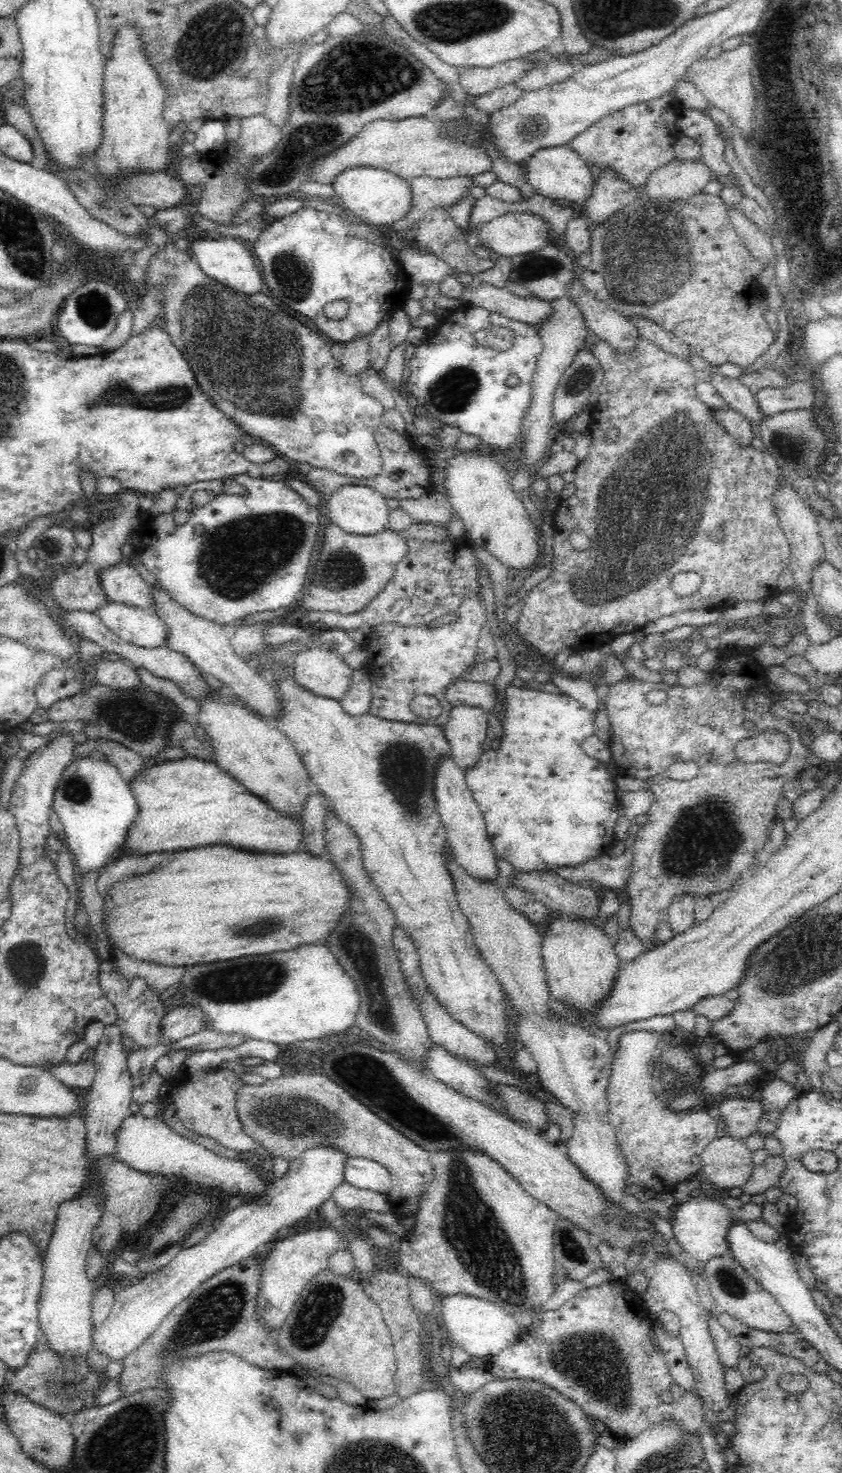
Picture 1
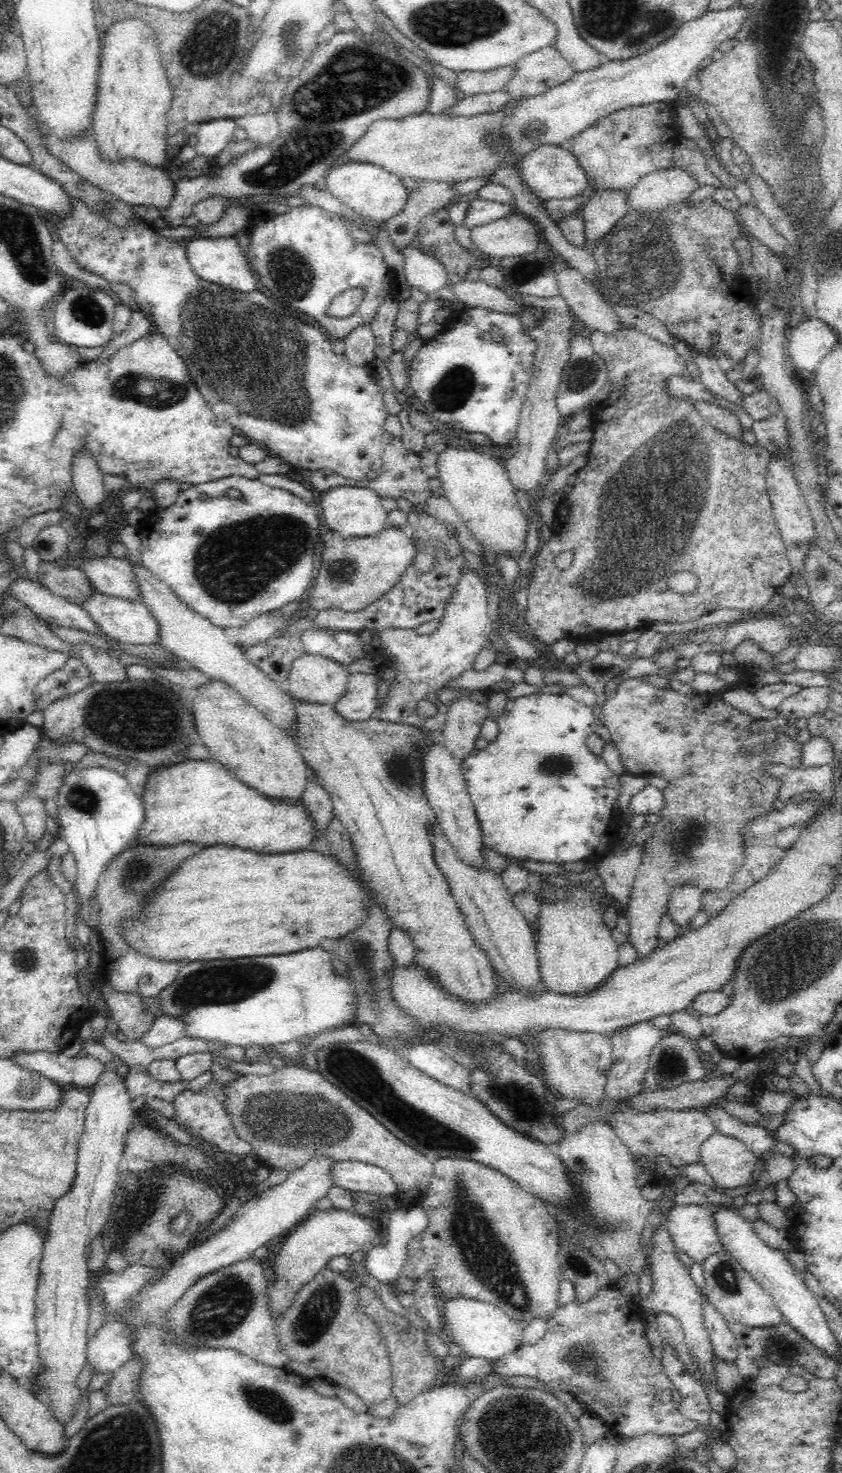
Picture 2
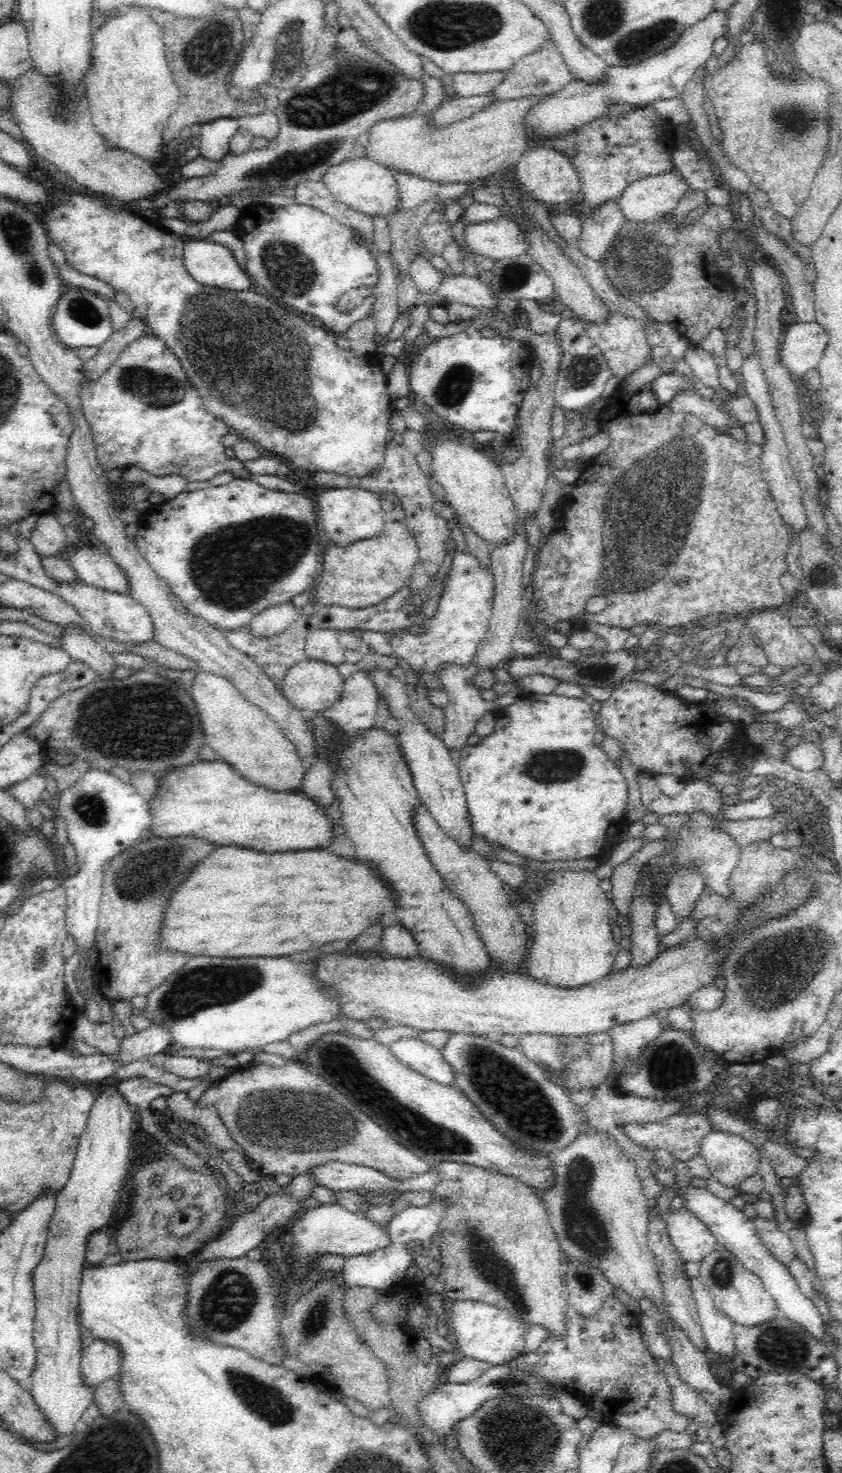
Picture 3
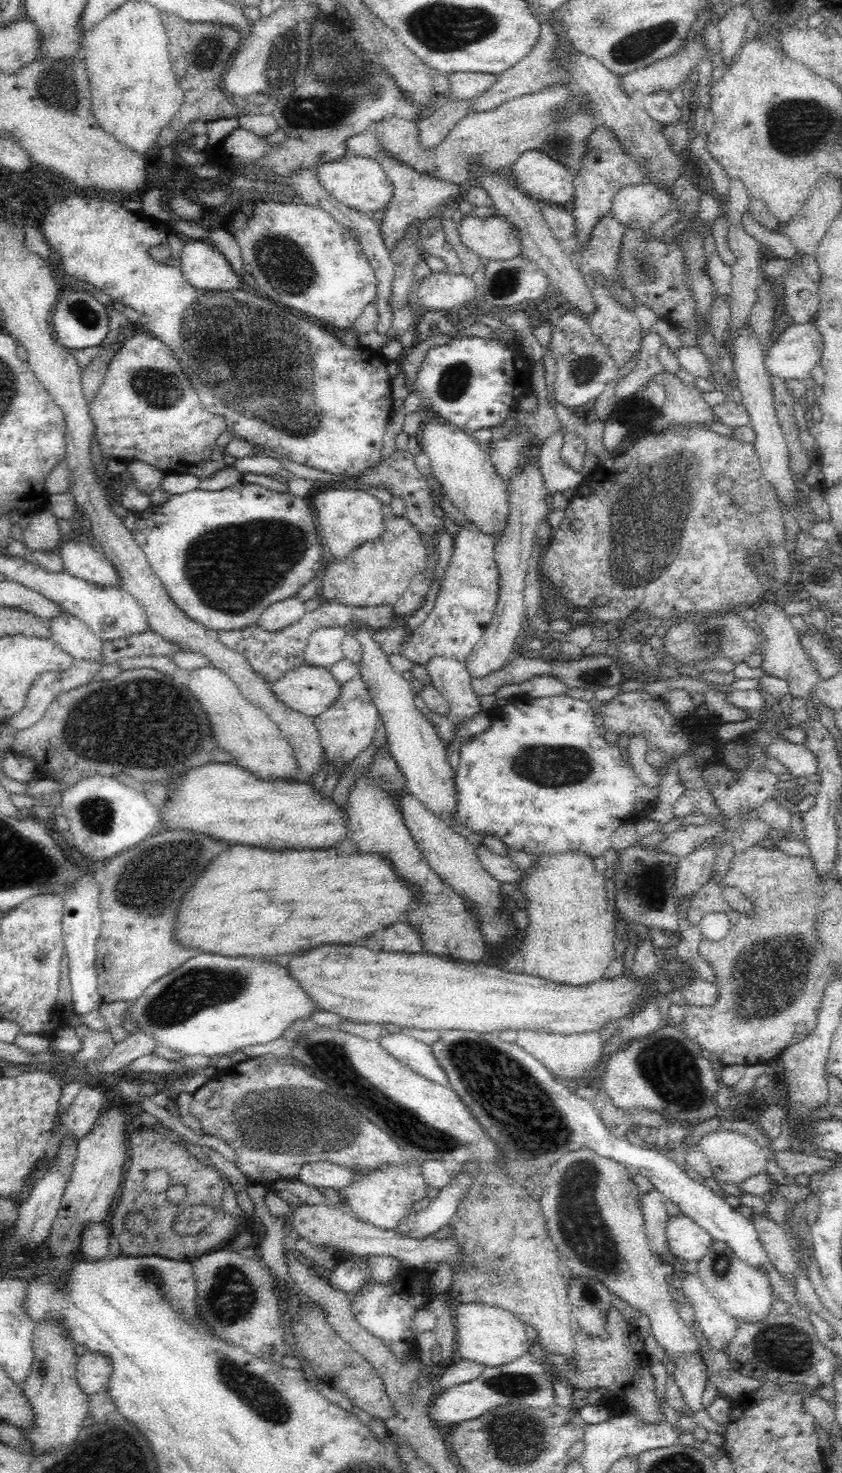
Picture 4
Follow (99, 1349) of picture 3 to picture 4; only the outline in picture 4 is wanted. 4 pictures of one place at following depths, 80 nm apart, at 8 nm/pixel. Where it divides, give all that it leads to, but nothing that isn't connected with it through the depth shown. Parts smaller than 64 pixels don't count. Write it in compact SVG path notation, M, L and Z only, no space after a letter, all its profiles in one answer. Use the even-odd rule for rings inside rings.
M86 1351L76 1364L76 1380L85 1395L96 1394L110 1378L110 1359Z

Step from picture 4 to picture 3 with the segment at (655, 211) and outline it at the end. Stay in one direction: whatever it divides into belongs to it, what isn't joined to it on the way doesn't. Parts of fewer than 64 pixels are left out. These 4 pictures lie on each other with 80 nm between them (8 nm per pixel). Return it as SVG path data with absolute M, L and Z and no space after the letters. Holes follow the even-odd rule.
M668 172L634 181L622 190L616 203L618 203L618 209L622 211L625 221L632 221L636 225L644 224L654 222L676 208L681 196L688 190L688 185L681 176Z

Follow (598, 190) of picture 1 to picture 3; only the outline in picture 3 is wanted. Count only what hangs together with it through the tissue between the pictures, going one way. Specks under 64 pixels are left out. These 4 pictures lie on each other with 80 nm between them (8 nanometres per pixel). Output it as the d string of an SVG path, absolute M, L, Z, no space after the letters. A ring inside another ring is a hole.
M616 200L605 202L581 223L582 232L576 250L580 250L584 257L603 264L607 252L617 239L618 231L625 223L618 203Z

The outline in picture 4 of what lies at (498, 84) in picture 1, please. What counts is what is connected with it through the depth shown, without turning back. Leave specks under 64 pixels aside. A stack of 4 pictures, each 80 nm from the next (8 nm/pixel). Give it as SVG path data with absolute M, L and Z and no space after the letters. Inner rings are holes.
M456 72L447 75L450 83L450 93L453 100L470 100L483 94L497 82L499 75Z

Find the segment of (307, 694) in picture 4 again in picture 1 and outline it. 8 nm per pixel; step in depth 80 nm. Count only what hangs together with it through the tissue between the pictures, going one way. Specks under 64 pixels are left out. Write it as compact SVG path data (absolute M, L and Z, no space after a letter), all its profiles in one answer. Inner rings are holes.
M302 649L290 663L296 685L337 701L348 689L354 671L342 656L328 649Z

